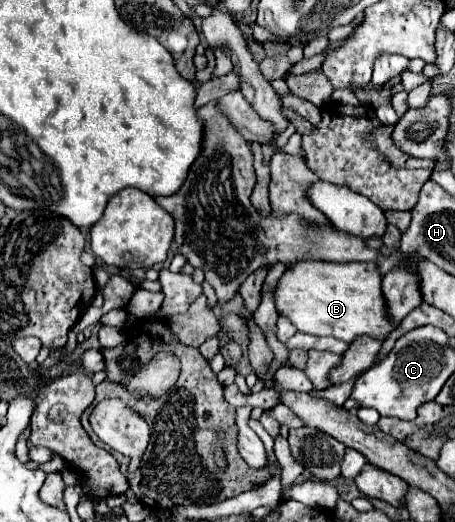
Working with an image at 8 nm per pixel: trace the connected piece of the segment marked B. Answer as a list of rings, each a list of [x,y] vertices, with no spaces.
[[[299,262],[281,276],[275,290],[275,306],[277,312],[287,316],[299,332],[333,336],[347,344],[359,336],[371,336],[383,342],[395,326],[389,320],[381,278],[375,262]]]

